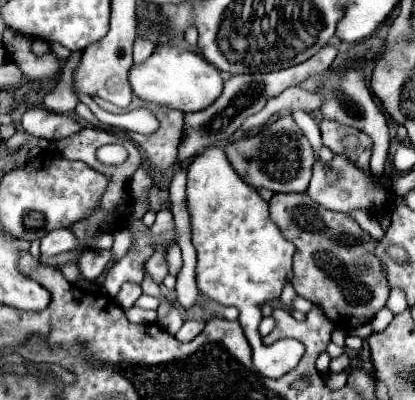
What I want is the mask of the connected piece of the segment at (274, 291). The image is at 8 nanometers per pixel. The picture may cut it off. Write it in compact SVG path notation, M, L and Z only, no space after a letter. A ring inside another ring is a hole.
M210 147L208 151L200 153L188 165L188 209L190 209L190 223L192 223L192 243L198 251L198 265L196 265L196 283L202 295L210 297L220 305L232 305L240 309L240 325L244 329L246 339L254 347L254 365L264 377L278 379L292 371L298 365L304 354L305 347L295 339L280 339L266 347L260 339L258 325L262 321L262 305L280 297L282 287L292 277L292 255L294 245L286 241L280 229L270 221L268 203L258 195L254 187L250 187L230 165L226 153L220 147Z

